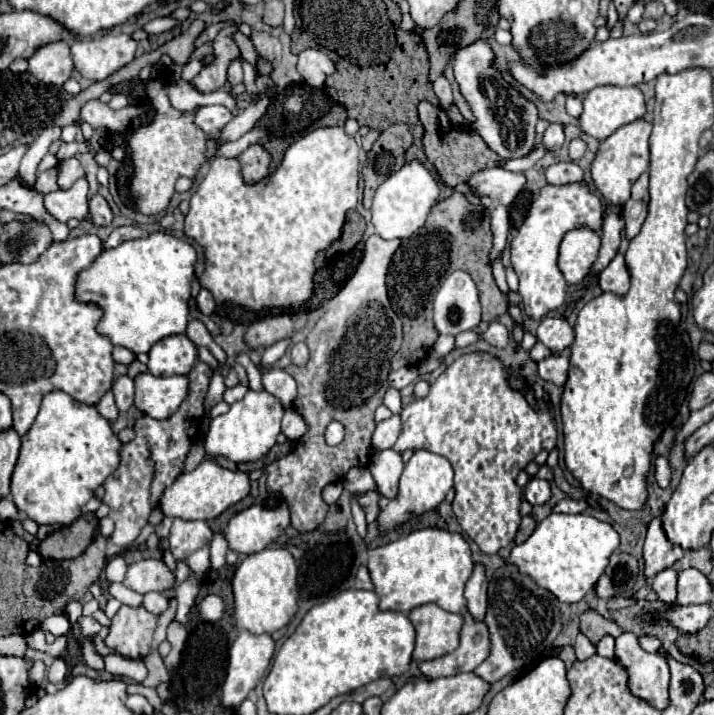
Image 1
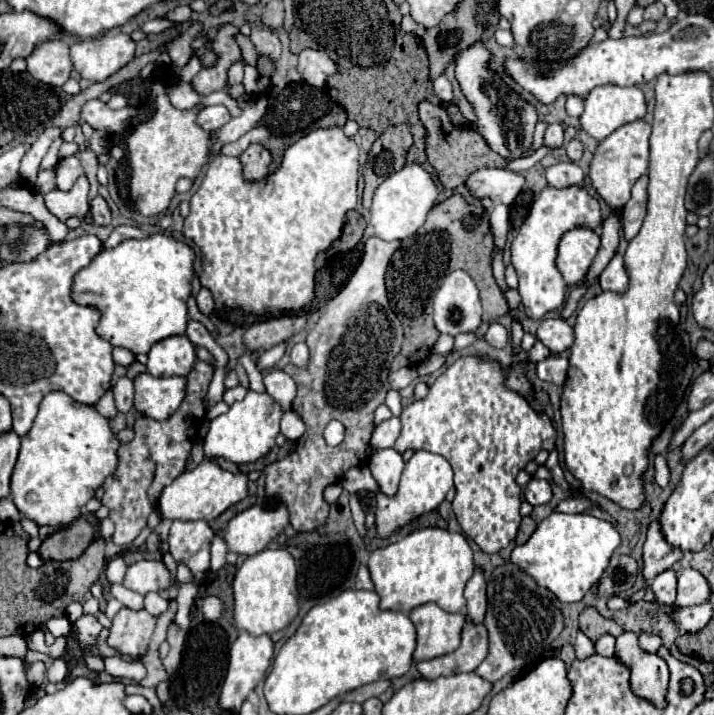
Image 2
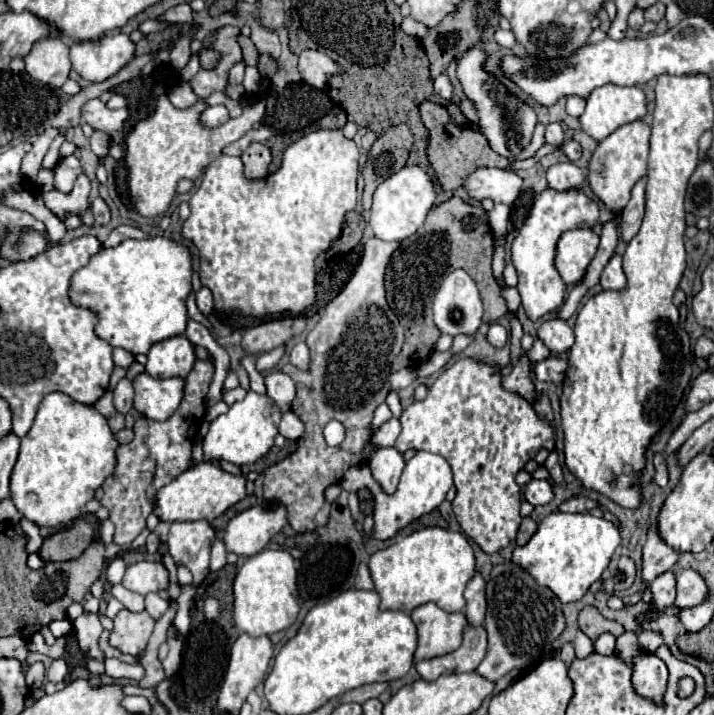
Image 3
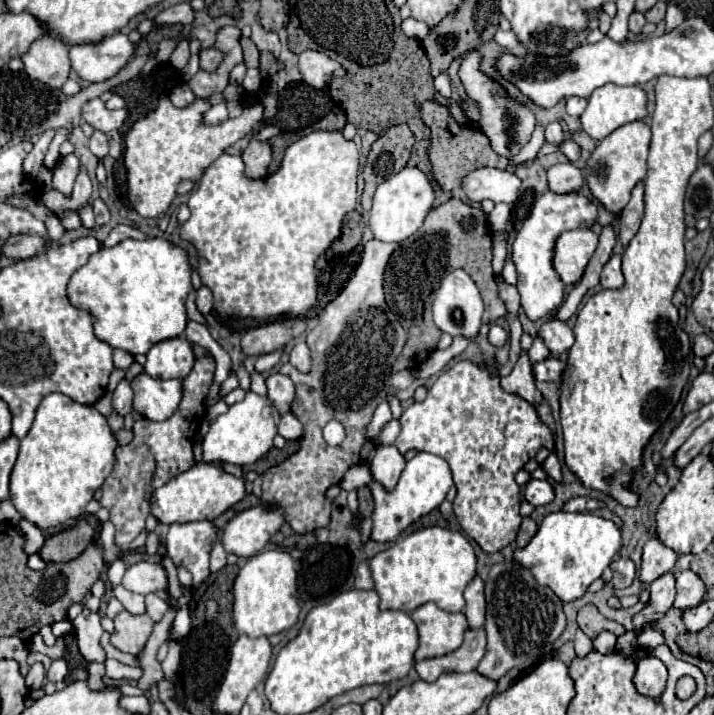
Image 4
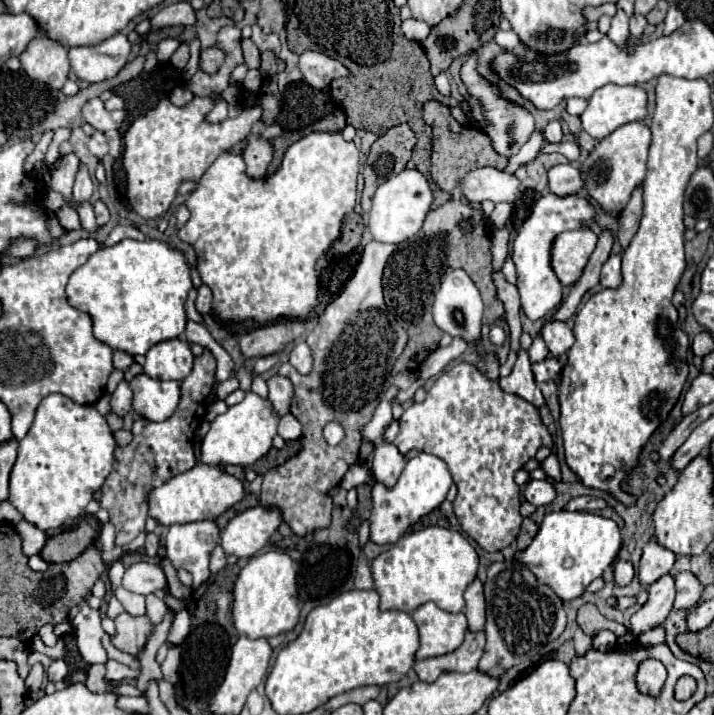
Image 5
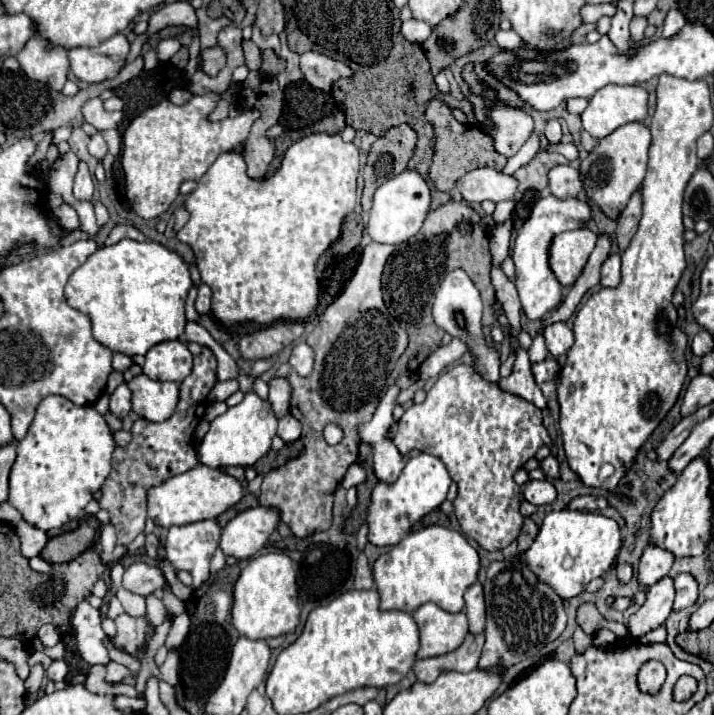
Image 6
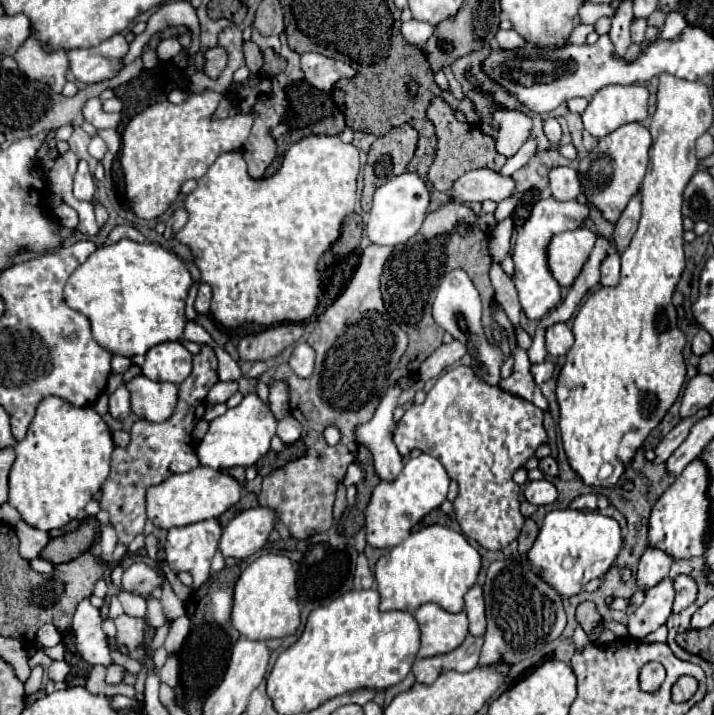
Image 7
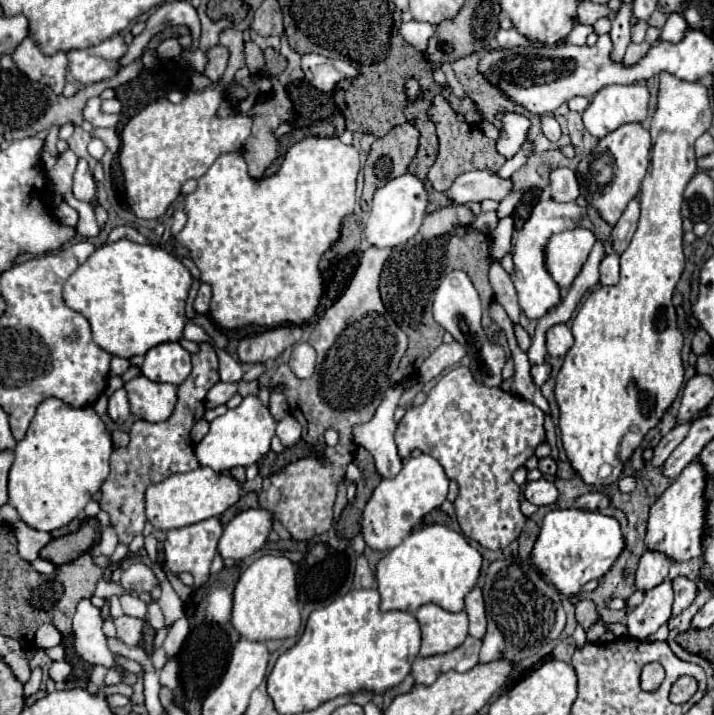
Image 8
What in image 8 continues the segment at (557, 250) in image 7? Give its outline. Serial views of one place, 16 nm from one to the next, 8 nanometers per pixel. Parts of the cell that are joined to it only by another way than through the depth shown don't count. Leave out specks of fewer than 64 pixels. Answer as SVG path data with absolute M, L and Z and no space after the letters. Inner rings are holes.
M574 228L554 234L546 246L546 266L552 278L562 286L570 288L574 278L580 274L592 246L596 242L594 232L586 228Z

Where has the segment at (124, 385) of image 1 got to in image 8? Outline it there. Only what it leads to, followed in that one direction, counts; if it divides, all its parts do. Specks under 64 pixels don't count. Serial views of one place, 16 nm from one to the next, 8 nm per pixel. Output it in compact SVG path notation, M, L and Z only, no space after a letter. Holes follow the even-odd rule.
M118 388L112 396L110 396L110 404L108 404L108 414L116 420L116 422L124 422L130 416L130 402L128 402L128 392L126 388Z

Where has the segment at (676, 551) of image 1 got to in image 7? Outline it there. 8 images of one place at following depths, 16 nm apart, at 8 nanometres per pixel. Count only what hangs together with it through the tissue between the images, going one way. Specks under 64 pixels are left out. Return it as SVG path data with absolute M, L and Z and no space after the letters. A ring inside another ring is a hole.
M648 546L640 558L640 566L636 572L638 586L648 590L648 588L652 588L652 584L658 584L662 578L668 576L672 562L674 562L674 558L668 552Z

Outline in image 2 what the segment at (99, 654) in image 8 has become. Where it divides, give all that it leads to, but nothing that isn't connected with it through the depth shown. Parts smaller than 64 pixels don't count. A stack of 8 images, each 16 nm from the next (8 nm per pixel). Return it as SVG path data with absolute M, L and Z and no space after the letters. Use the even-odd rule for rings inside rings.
M80 616L80 618L76 620L76 626L78 626L78 632L80 632L80 636L78 636L80 646L90 644L90 646L94 648L94 654L100 654L100 652L96 650L96 636L98 636L100 630L102 630L100 622L98 622L94 616Z

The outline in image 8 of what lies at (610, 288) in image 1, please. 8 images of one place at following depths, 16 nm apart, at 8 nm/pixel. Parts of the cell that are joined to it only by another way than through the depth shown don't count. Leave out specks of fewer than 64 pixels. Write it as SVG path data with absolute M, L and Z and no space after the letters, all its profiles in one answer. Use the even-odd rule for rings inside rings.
M616 252L608 254L600 264L600 272L602 272L602 286L616 284L616 280L620 280L620 256Z

